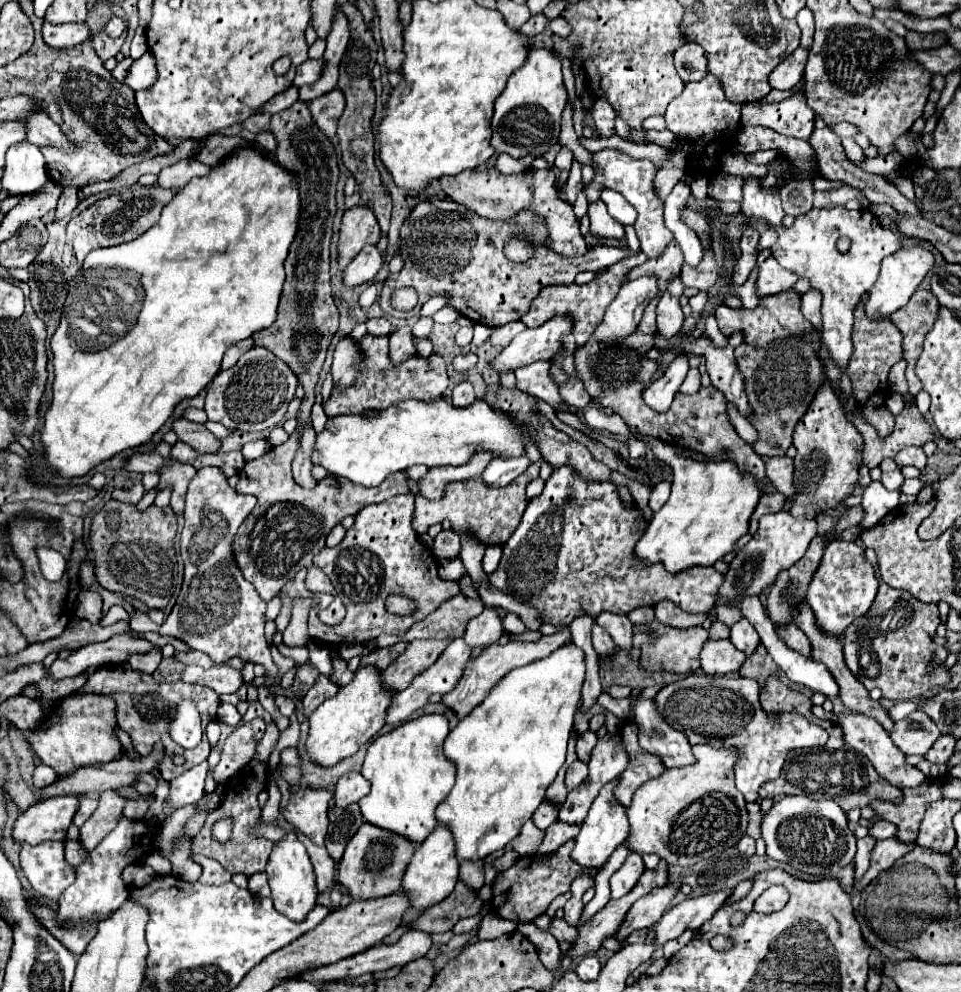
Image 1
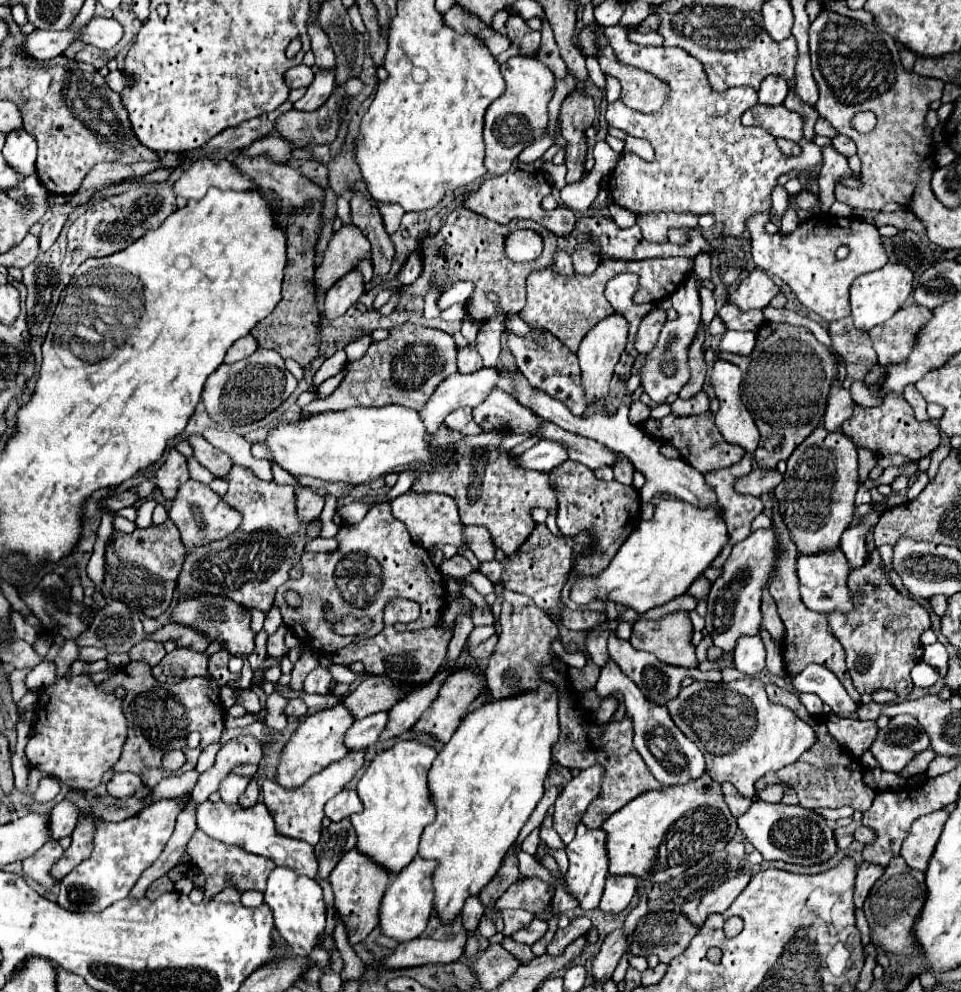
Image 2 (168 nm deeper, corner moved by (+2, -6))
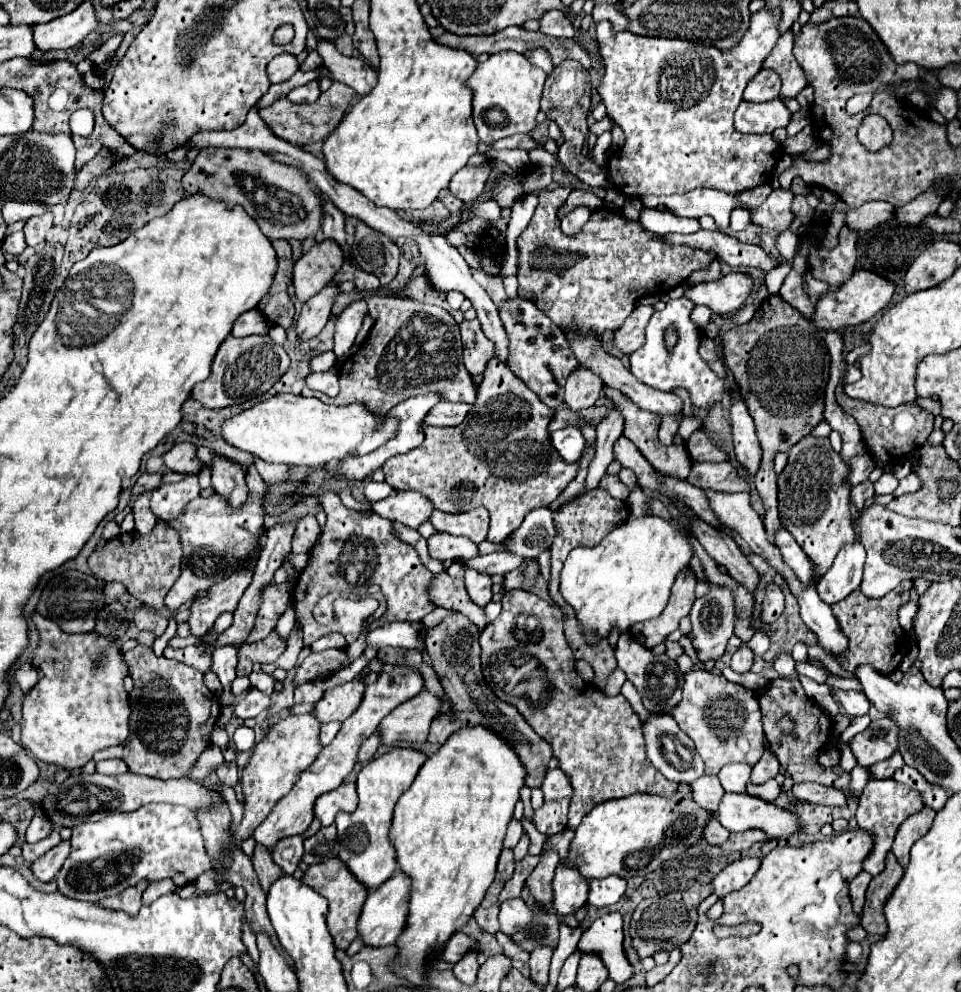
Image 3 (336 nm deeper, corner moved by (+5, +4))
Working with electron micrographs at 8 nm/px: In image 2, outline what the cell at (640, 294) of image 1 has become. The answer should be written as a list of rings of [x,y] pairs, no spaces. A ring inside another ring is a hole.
[[[609,315],[603,319],[603,323],[597,323],[581,341],[579,347],[579,367],[581,367],[581,379],[583,379],[583,393],[587,399],[587,405],[599,403],[609,393],[609,381],[613,377],[613,369],[625,349],[627,343],[627,321],[623,315]]]

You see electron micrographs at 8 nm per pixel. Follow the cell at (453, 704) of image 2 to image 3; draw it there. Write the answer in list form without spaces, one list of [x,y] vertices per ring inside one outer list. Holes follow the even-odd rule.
[[[422,689],[416,697],[398,705],[378,725],[382,743],[392,745],[394,741],[426,741],[432,719],[440,713],[442,699],[428,689]]]

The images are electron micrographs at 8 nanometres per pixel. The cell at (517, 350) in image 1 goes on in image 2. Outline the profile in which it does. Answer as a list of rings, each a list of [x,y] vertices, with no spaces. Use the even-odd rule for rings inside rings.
[[[479,369],[471,375],[455,373],[447,377],[427,401],[427,407],[419,411],[425,423],[427,435],[435,435],[443,419],[459,407],[477,407],[489,395],[499,379],[499,369]]]

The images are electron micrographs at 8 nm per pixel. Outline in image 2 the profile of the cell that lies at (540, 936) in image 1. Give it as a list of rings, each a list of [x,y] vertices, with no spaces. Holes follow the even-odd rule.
[[[533,877],[533,879],[523,879],[523,881],[513,883],[505,891],[505,895],[495,903],[495,907],[498,909],[523,909],[523,911],[529,911],[535,917],[547,921],[547,925],[549,925],[547,933],[537,943],[531,945],[535,955],[545,953],[547,945],[551,943],[551,939],[557,931],[559,913],[551,911],[553,895],[555,895],[555,889],[547,881]]]

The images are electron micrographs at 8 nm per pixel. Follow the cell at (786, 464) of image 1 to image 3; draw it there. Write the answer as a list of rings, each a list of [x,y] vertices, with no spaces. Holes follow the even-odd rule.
[[[730,461],[724,463],[694,463],[688,475],[688,481],[700,489],[716,489],[716,491],[750,491],[750,483],[740,475],[738,467]]]

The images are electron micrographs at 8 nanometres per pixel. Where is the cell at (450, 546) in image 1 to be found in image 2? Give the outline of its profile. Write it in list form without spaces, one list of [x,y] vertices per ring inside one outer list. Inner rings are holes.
[[[455,555],[455,557],[447,559],[447,561],[443,561],[443,565],[439,567],[439,571],[443,575],[447,575],[447,577],[465,577],[465,575],[473,573],[473,565],[465,557]]]

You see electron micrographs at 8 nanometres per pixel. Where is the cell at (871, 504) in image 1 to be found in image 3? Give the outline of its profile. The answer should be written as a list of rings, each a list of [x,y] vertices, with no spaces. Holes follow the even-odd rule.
[[[860,541],[844,545],[836,555],[832,567],[824,573],[822,579],[818,579],[816,583],[818,595],[828,605],[832,605],[844,599],[848,593],[852,593],[862,581],[864,559],[866,559],[866,553]]]

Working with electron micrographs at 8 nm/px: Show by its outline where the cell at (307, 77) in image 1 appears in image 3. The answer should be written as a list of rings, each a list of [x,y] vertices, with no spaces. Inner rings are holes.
[[[282,53],[278,57],[274,57],[268,63],[268,77],[272,83],[284,83],[288,81],[296,71],[300,69],[300,63],[296,61],[294,55],[290,53]]]

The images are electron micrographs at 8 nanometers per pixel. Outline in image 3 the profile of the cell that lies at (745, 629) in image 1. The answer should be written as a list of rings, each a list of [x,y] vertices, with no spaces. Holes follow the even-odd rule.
[[[740,645],[740,649],[732,655],[732,665],[730,665],[730,667],[732,667],[736,673],[746,673],[746,671],[750,671],[752,663],[754,663],[754,653],[752,653],[752,649],[750,649],[748,645]]]

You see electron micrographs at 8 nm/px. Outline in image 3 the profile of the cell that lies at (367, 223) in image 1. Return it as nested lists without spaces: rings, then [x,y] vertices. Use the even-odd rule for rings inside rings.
[[[336,241],[316,243],[294,263],[294,291],[300,301],[308,301],[338,273],[344,263],[344,251]]]

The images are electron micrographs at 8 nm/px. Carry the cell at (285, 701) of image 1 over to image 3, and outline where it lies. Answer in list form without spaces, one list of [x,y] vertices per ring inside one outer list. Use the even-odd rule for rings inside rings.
[[[304,683],[294,691],[294,703],[316,703],[324,695],[322,683]]]

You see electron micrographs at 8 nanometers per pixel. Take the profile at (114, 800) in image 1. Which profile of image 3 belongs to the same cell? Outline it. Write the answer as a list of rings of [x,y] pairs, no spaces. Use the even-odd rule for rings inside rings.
[[[62,841],[56,847],[52,847],[48,853],[44,853],[40,859],[34,861],[32,871],[40,881],[50,881],[54,879],[54,875],[60,871],[60,867],[64,865],[66,857],[70,855],[70,841]]]

